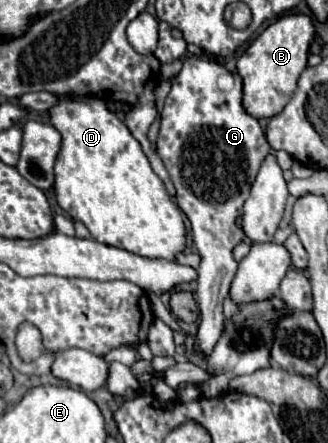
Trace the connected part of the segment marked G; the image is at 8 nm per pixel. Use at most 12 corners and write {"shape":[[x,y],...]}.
{"shape":[[184,58],[156,152],[202,256],[198,350],[222,334],[242,206],[270,152],[242,78]]}

